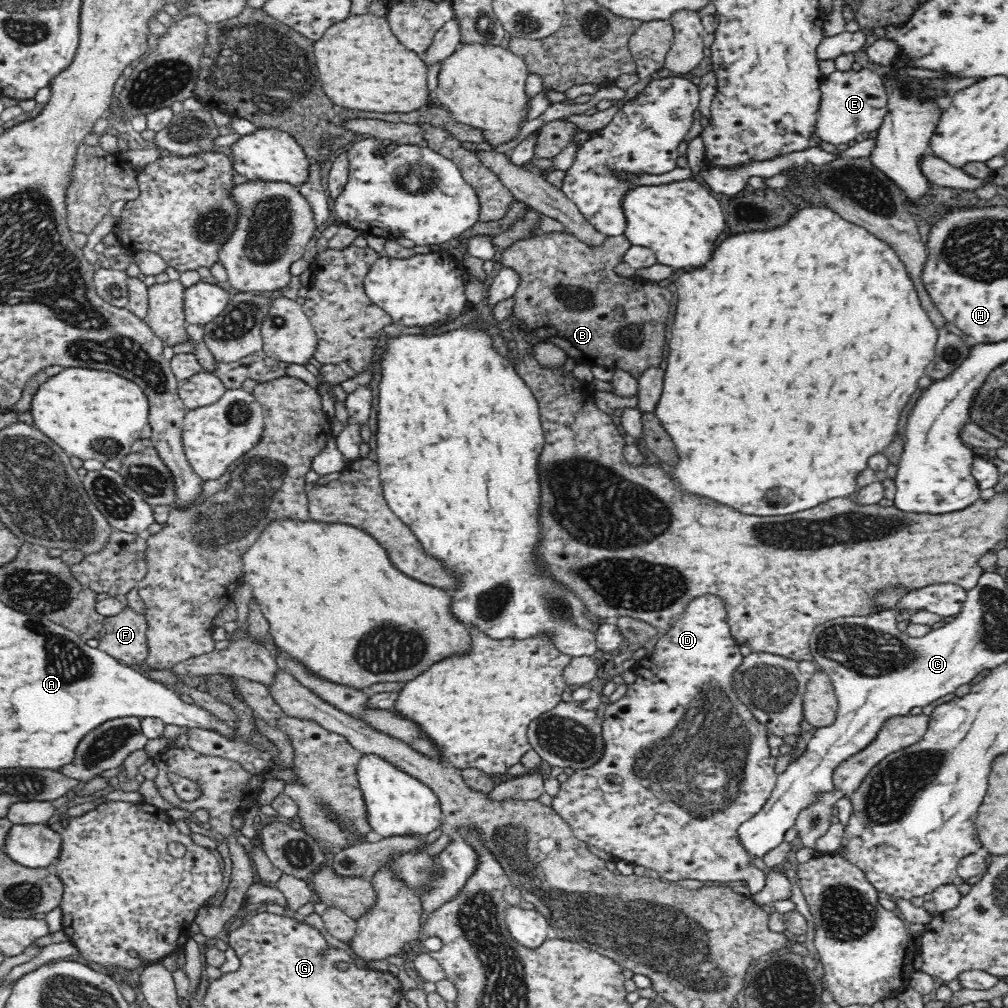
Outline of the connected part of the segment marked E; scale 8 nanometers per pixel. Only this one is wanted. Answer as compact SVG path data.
M837 69L818 79L821 92L815 133L821 141L835 147L846 147L855 143L864 133L878 130L888 112L888 93L882 79L868 69L860 71L838 71Z

